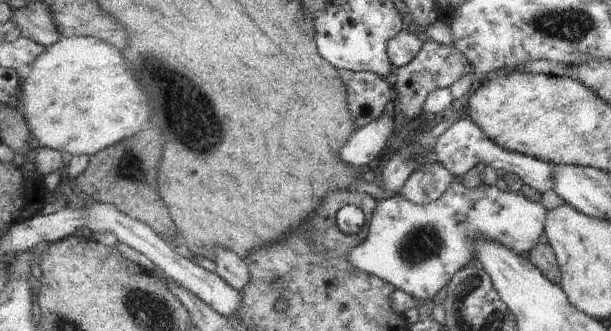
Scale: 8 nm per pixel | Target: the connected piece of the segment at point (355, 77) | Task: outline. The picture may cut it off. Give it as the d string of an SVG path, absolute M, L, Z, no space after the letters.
M345 70L348 108L356 119L357 130L379 119L391 108L393 88L380 75L370 71Z

